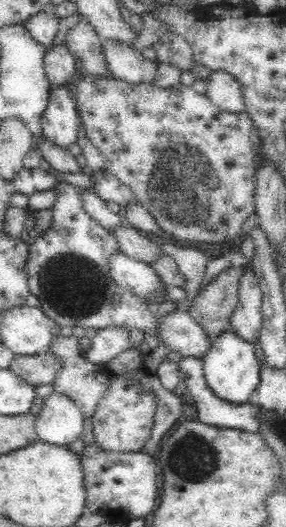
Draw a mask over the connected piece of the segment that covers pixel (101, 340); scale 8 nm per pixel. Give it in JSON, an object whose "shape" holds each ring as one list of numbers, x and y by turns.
{"shape":[[114,325,98,329,96,337,91,339,90,348,84,351,86,361,94,365,104,365,120,353,130,350,128,336,128,333]]}

